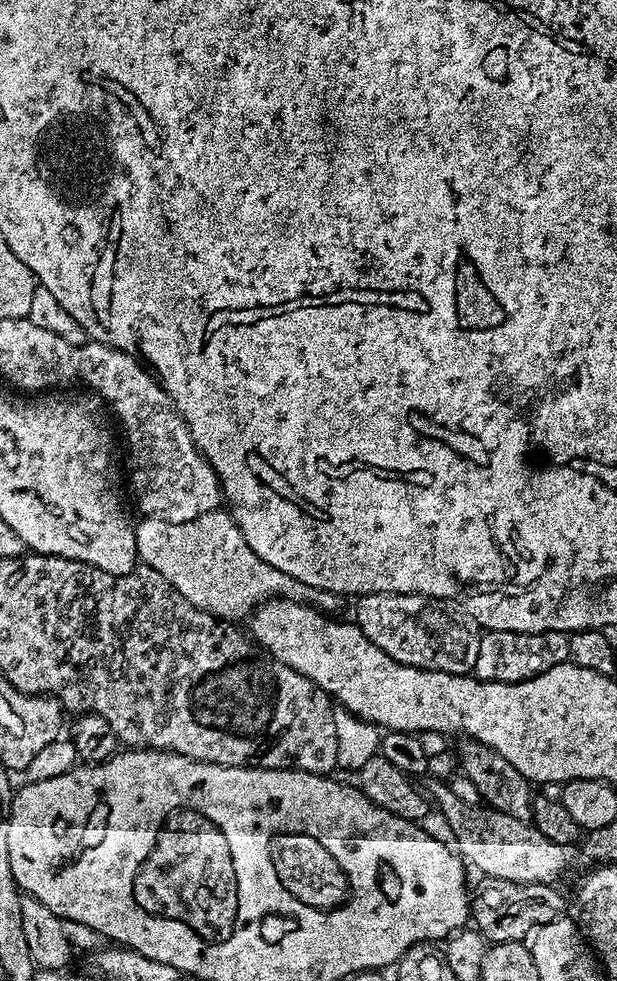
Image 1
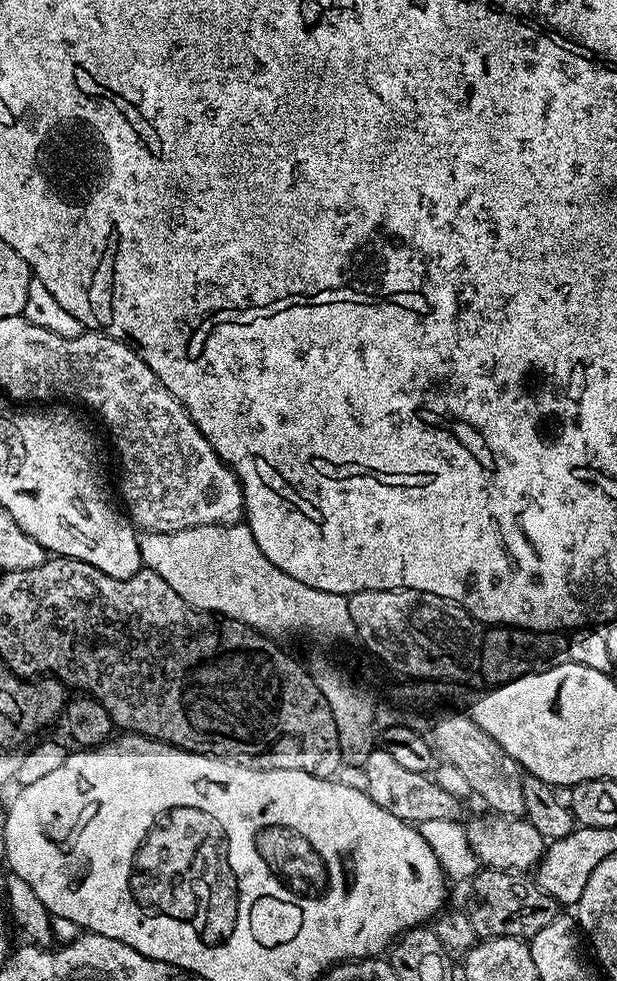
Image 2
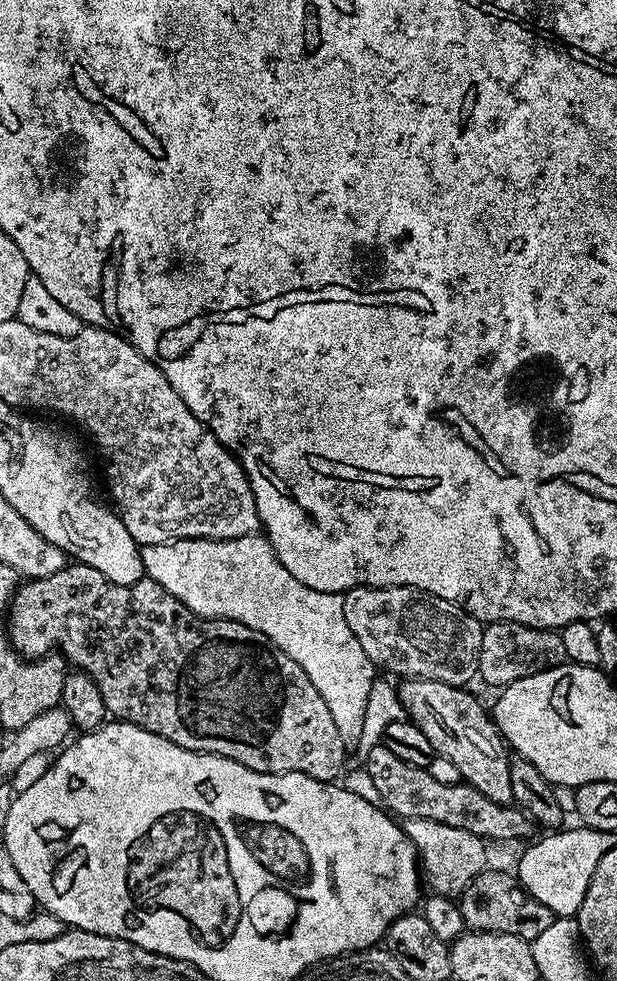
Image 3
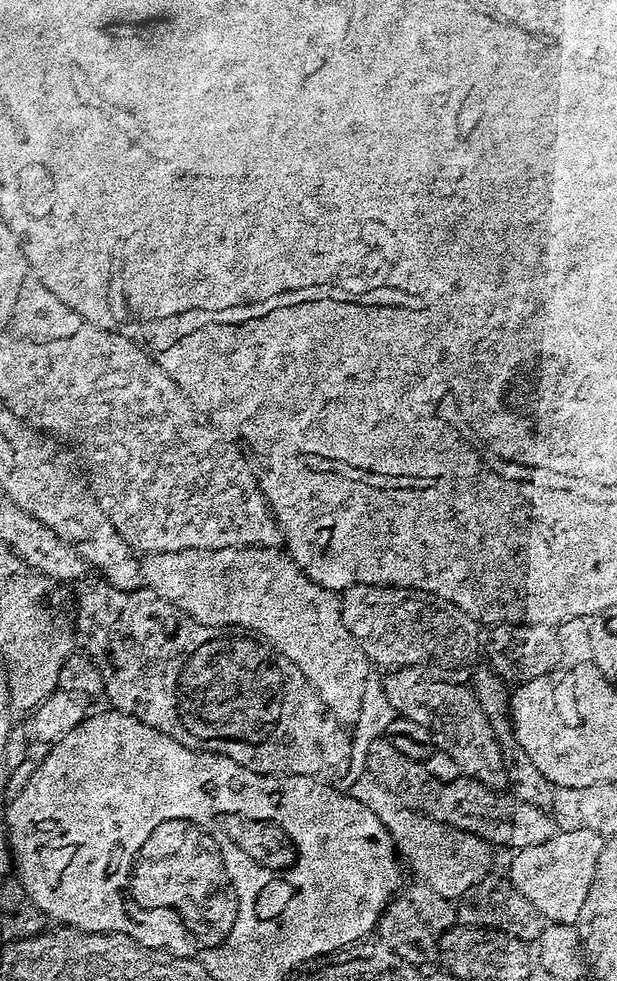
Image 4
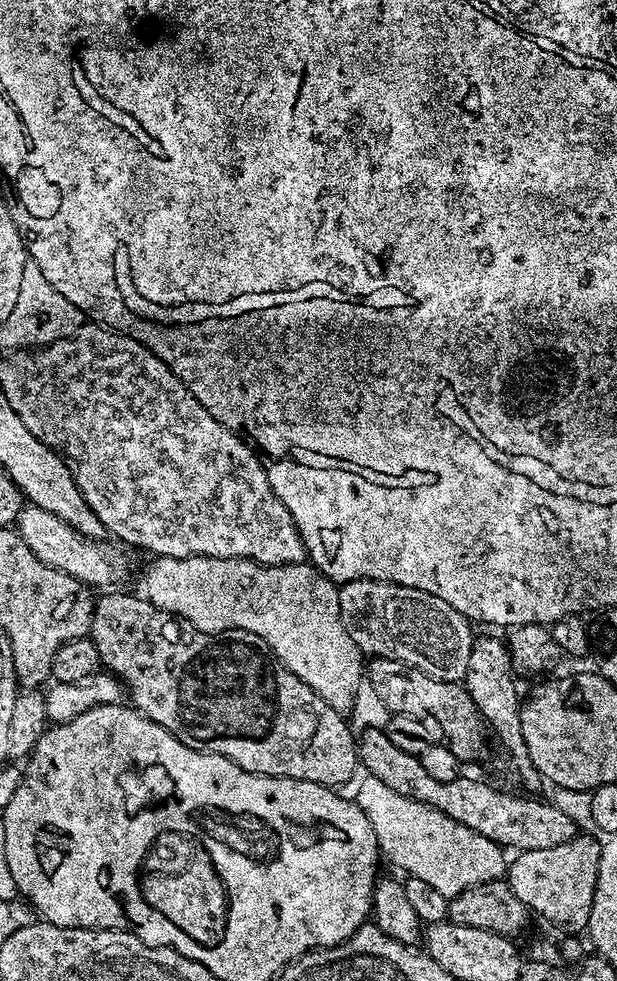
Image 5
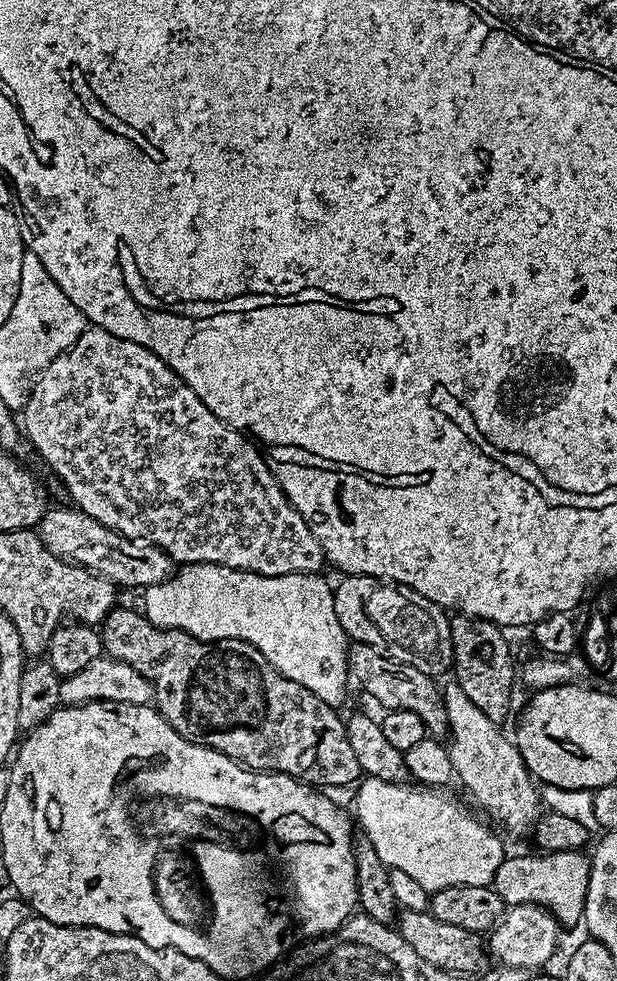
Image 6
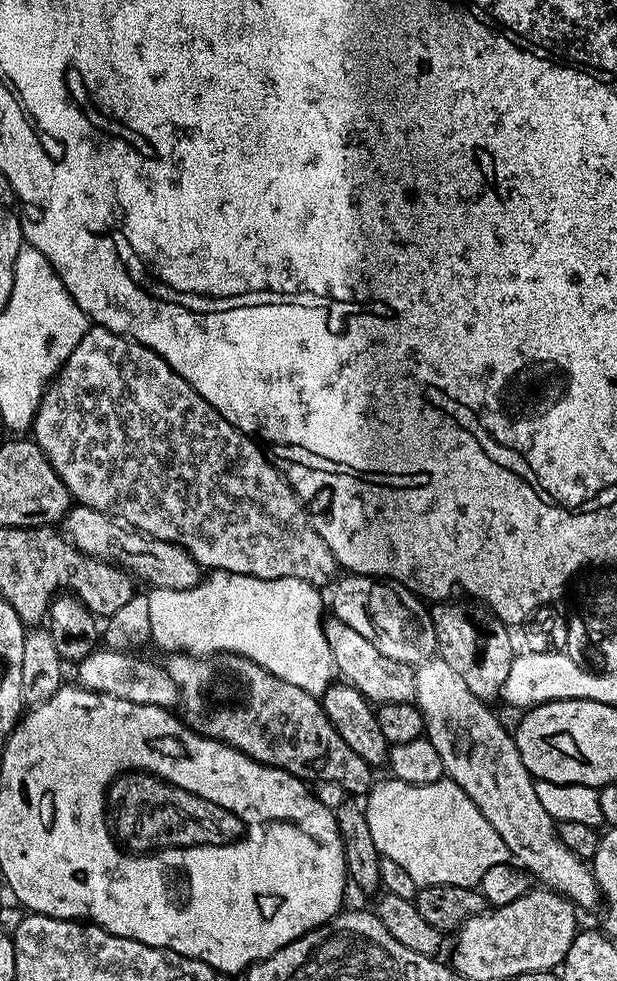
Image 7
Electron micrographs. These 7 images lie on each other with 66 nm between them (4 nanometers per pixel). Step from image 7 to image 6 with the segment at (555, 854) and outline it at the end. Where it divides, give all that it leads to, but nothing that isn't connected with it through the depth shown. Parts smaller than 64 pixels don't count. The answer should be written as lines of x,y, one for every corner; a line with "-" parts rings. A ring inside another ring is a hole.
449,682
442,688
442,703
448,719
447,735
452,735
452,741
447,741
446,747
450,754
452,770
457,781
468,787
470,795
474,796
508,832
531,833
536,827
536,821
542,815
542,801
538,791
537,781
524,764
522,754
515,743
503,736
501,725
494,723
466,694
462,694
462,686

